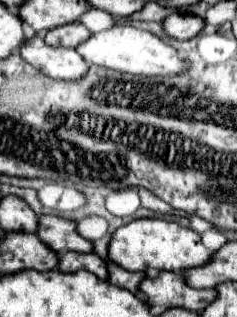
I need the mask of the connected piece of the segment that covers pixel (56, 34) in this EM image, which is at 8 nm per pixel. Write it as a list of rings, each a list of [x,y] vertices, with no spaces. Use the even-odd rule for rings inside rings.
[[[68,25],[68,27],[56,27],[52,31],[46,33],[44,41],[50,47],[78,47],[80,43],[84,43],[92,33],[82,25]]]

